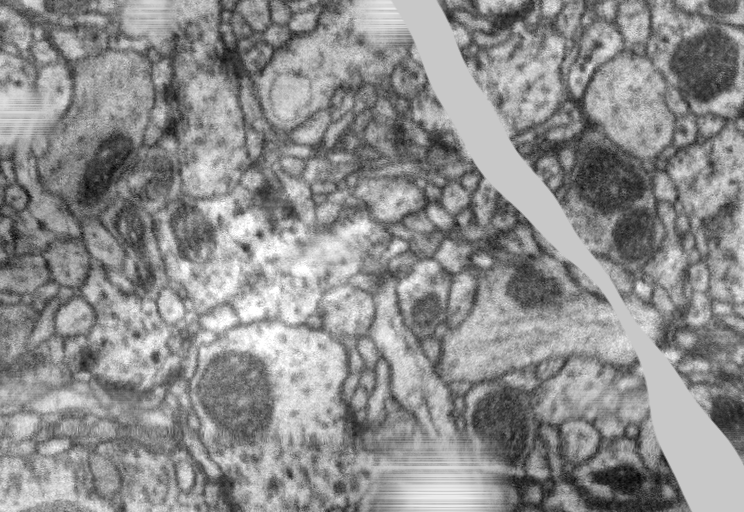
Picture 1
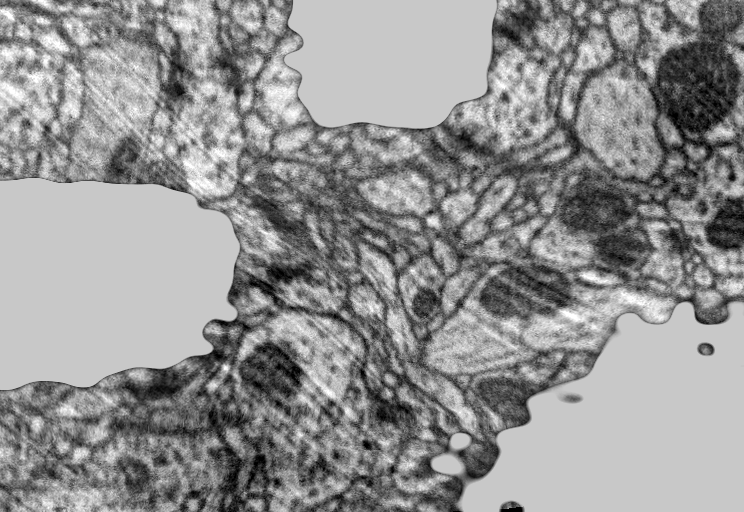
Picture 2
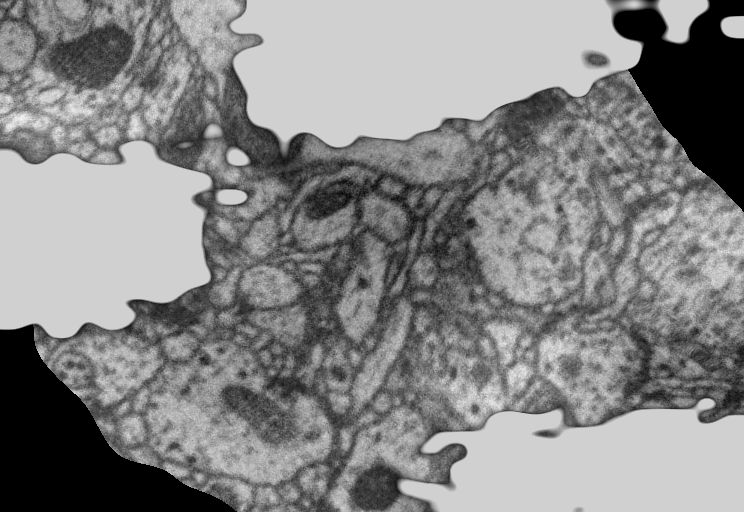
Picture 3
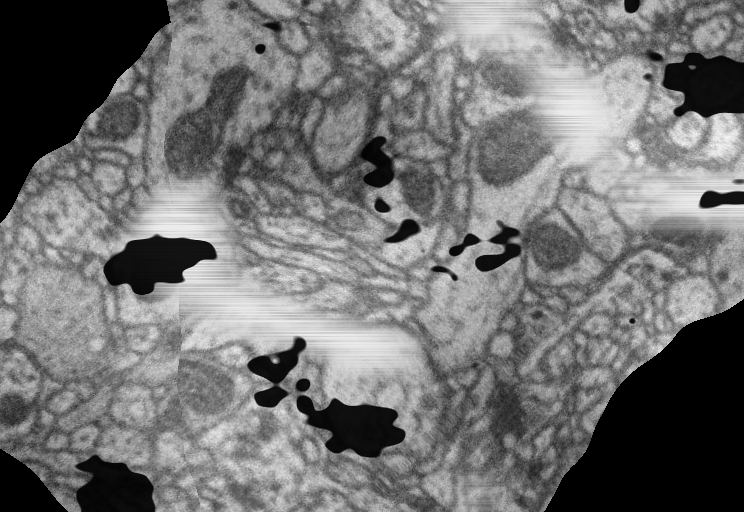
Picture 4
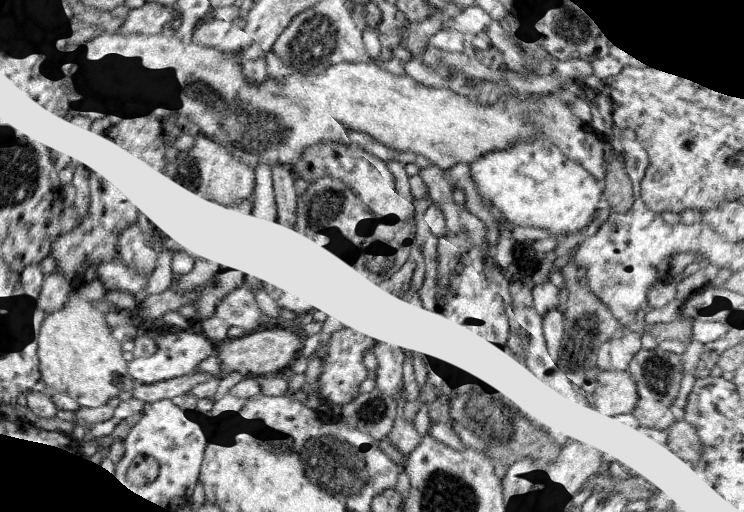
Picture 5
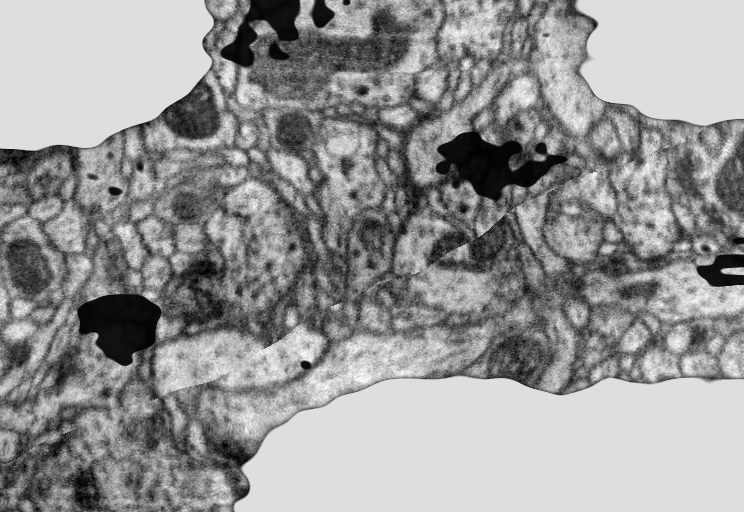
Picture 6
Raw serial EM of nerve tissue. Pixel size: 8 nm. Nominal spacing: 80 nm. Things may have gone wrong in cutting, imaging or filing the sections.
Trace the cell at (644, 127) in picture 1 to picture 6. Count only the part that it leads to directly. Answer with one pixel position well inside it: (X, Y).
(567, 53)

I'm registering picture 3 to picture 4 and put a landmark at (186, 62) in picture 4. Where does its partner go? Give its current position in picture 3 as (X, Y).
(204, 435)

